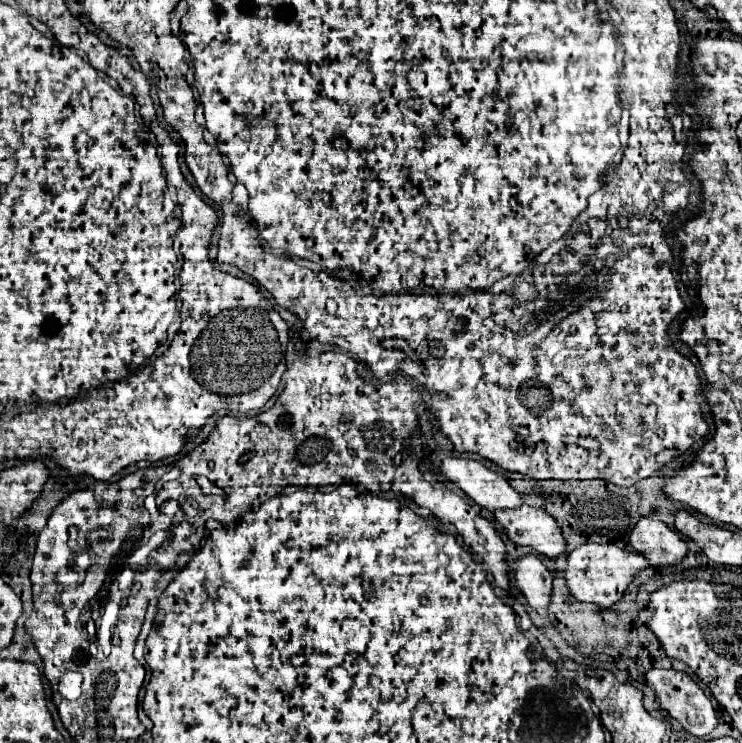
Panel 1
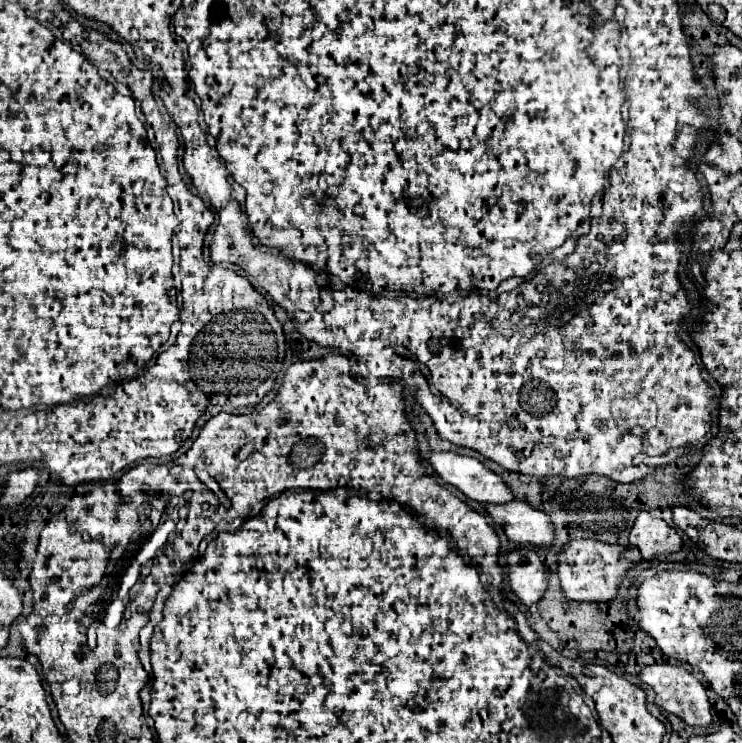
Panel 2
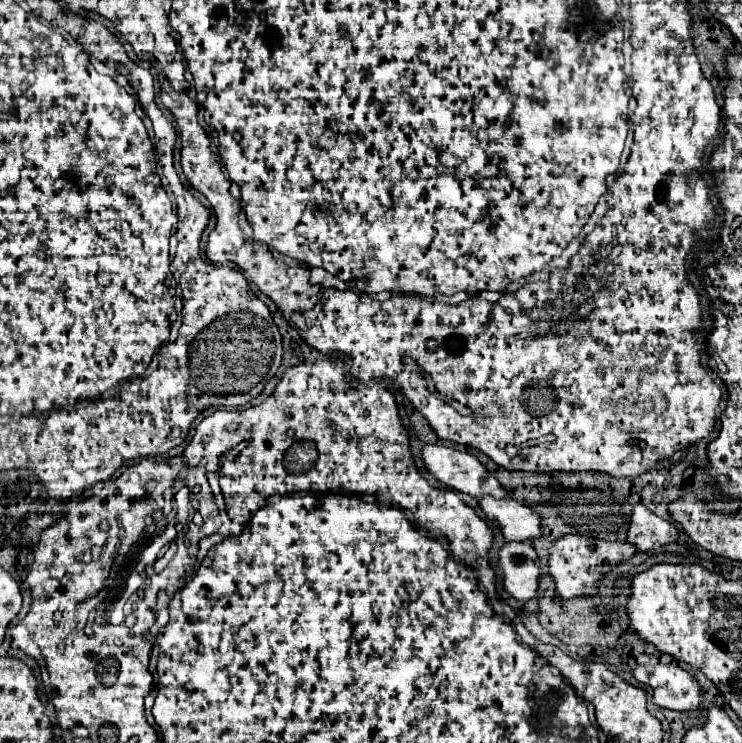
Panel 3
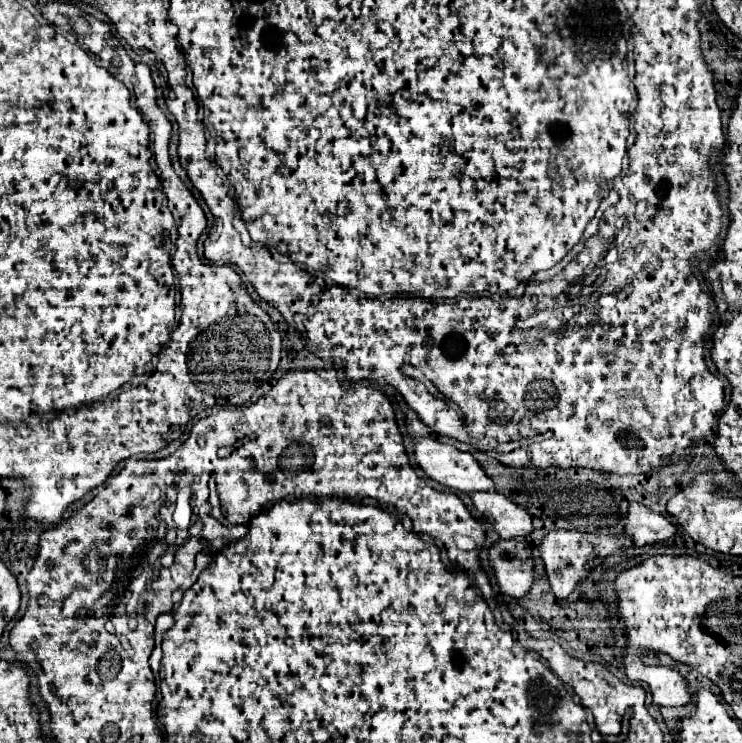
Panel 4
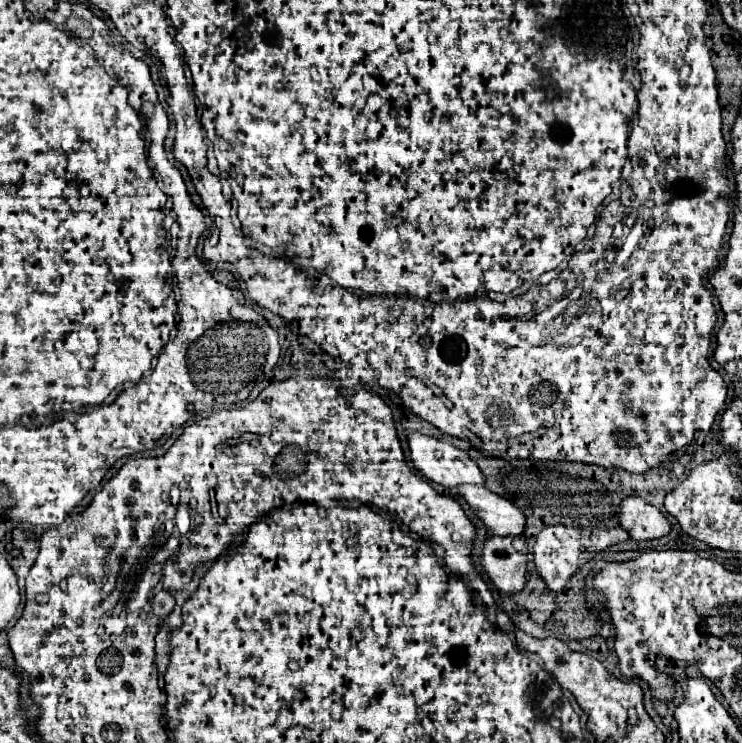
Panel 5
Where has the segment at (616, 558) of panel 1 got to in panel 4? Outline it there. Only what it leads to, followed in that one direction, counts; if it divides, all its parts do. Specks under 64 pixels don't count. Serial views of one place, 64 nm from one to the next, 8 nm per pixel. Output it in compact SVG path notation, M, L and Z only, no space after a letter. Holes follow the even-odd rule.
M552 530L544 536L538 546L540 558L546 568L546 576L550 586L558 598L566 598L578 580L588 576L588 562L590 558L604 558L614 554L618 548L632 546L632 538L626 534L592 534L592 532L578 532L578 530Z

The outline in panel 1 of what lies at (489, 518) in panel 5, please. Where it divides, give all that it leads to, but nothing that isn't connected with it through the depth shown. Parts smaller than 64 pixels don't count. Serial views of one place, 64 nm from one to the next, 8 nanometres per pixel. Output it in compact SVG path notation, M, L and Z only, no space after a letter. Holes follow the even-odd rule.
M522 504L514 510L494 510L494 518L516 544L530 546L548 558L558 558L566 550L556 520L540 508Z

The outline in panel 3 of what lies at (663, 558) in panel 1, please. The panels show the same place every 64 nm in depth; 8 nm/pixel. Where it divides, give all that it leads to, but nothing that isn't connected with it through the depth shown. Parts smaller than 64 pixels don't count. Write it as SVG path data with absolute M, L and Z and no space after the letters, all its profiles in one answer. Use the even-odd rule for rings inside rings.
M636 504L632 510L632 516L630 516L628 540L638 550L646 552L646 550L656 550L662 544L678 540L678 530L672 522L658 518L646 506Z

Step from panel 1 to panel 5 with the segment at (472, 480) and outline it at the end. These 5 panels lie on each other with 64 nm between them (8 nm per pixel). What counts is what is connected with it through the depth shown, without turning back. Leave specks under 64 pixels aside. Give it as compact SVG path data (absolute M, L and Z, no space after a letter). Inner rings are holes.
M410 432L408 446L410 446L410 458L412 458L416 470L420 470L432 482L436 482L444 488L454 488L458 484L484 484L484 476L482 476L480 468L476 466L476 462L464 450L452 446L450 442L444 442L444 440L432 438L432 436L424 436L420 432Z

